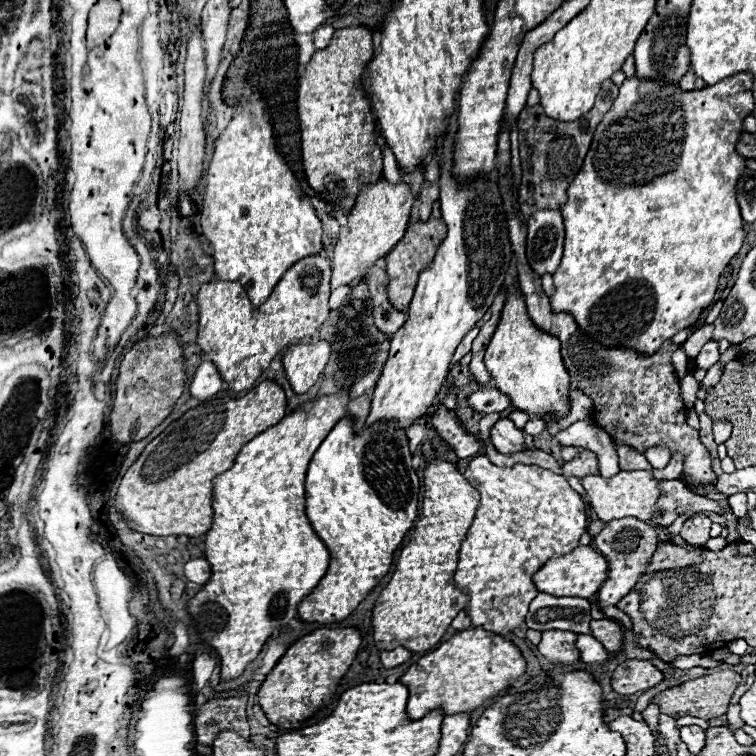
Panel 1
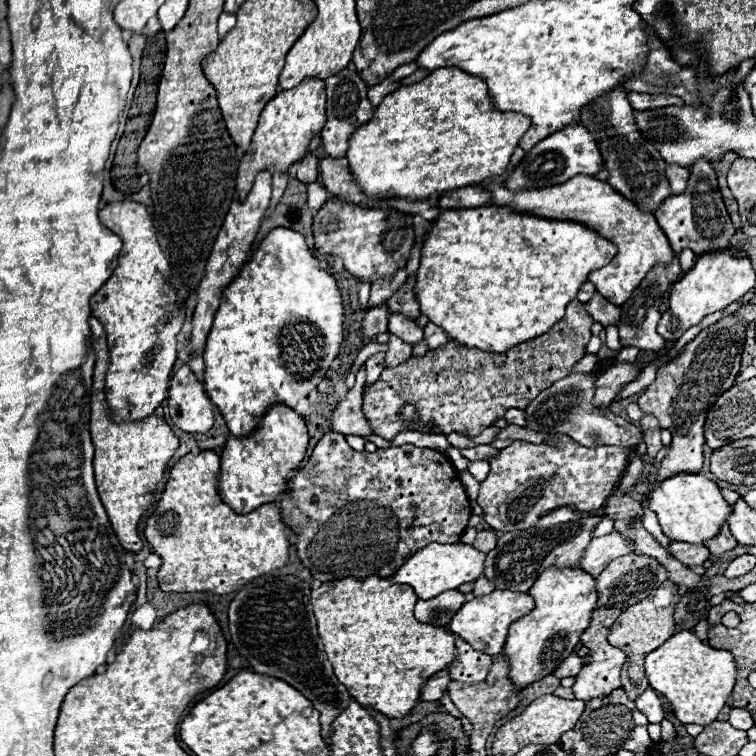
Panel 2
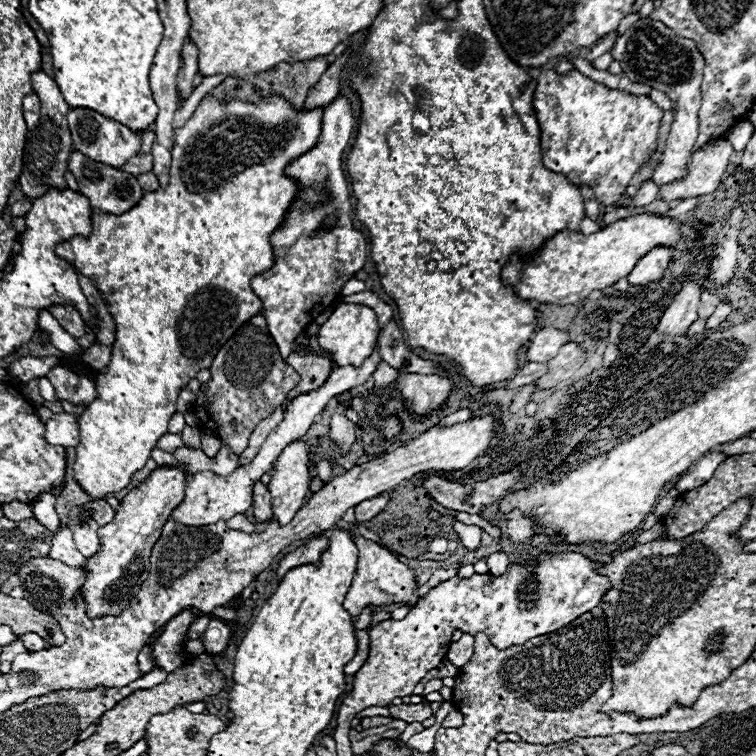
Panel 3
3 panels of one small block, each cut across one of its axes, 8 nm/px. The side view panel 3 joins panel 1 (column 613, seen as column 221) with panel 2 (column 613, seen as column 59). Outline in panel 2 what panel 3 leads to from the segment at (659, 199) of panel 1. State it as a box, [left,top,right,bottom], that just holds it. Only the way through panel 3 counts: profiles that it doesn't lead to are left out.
[414,206,616,352]

